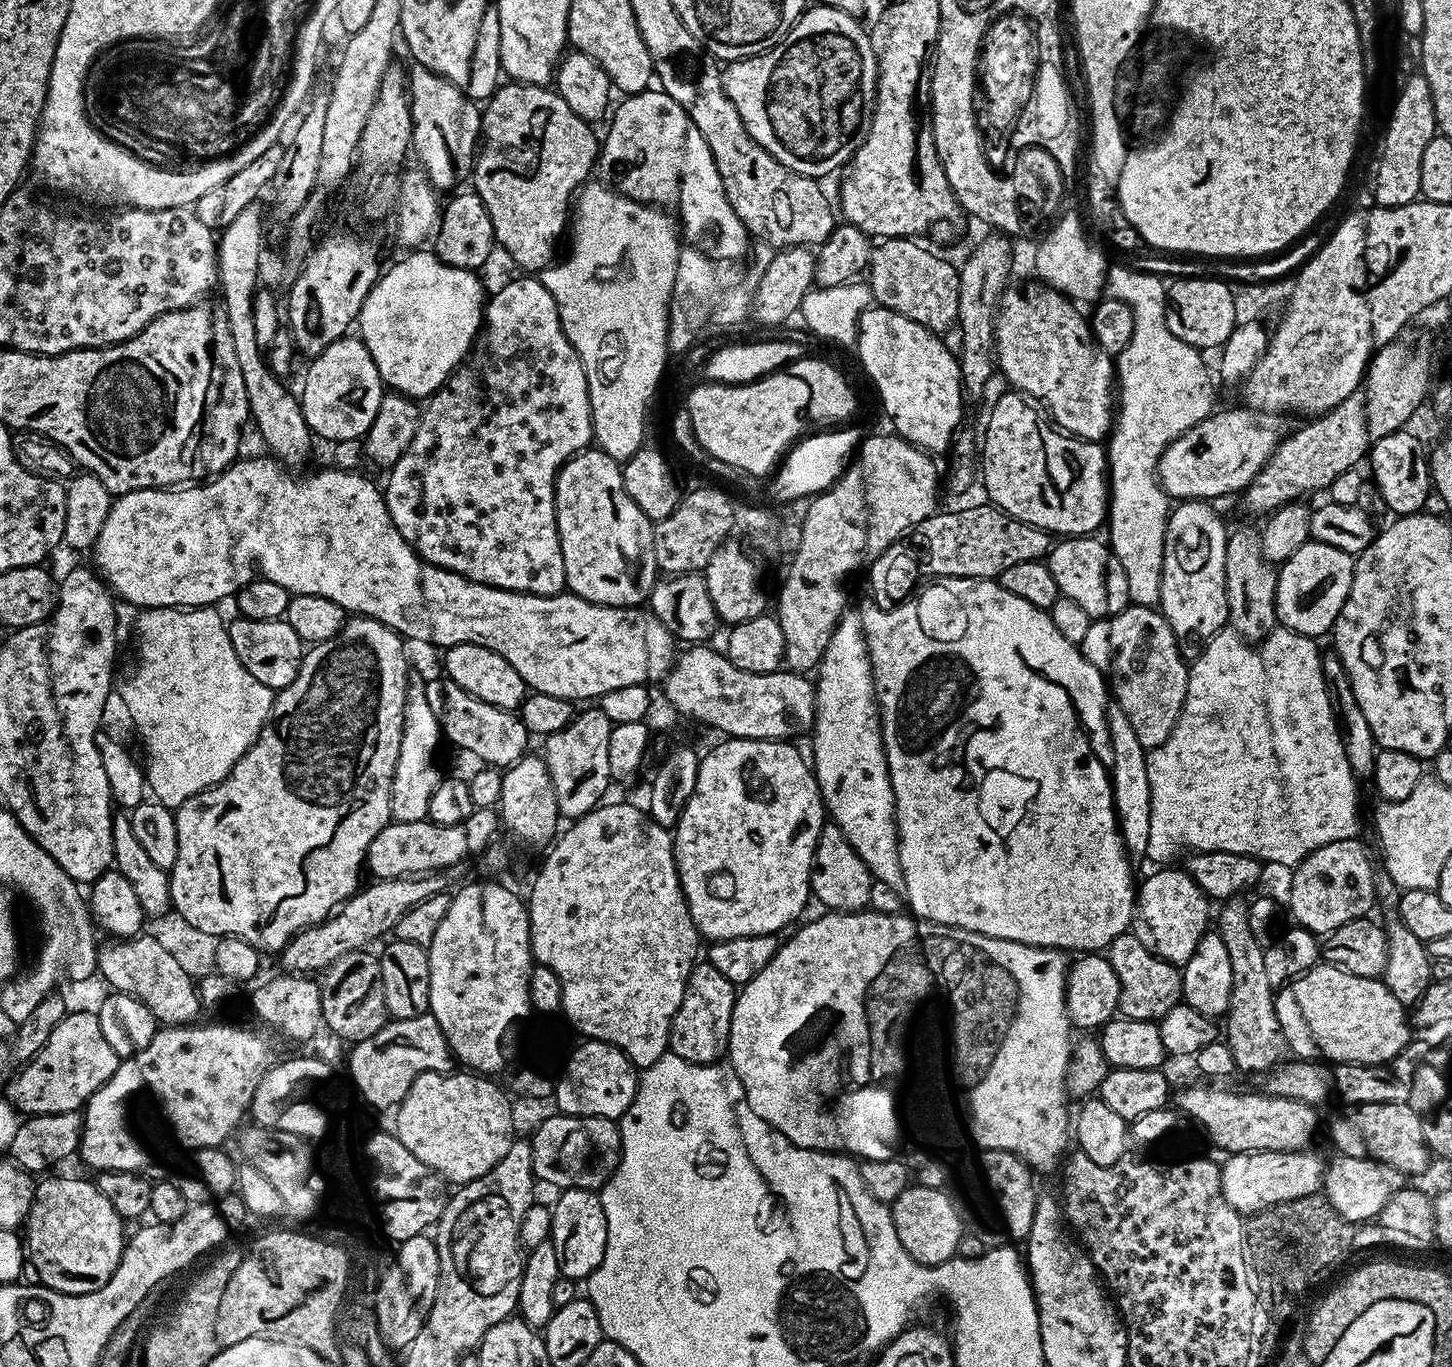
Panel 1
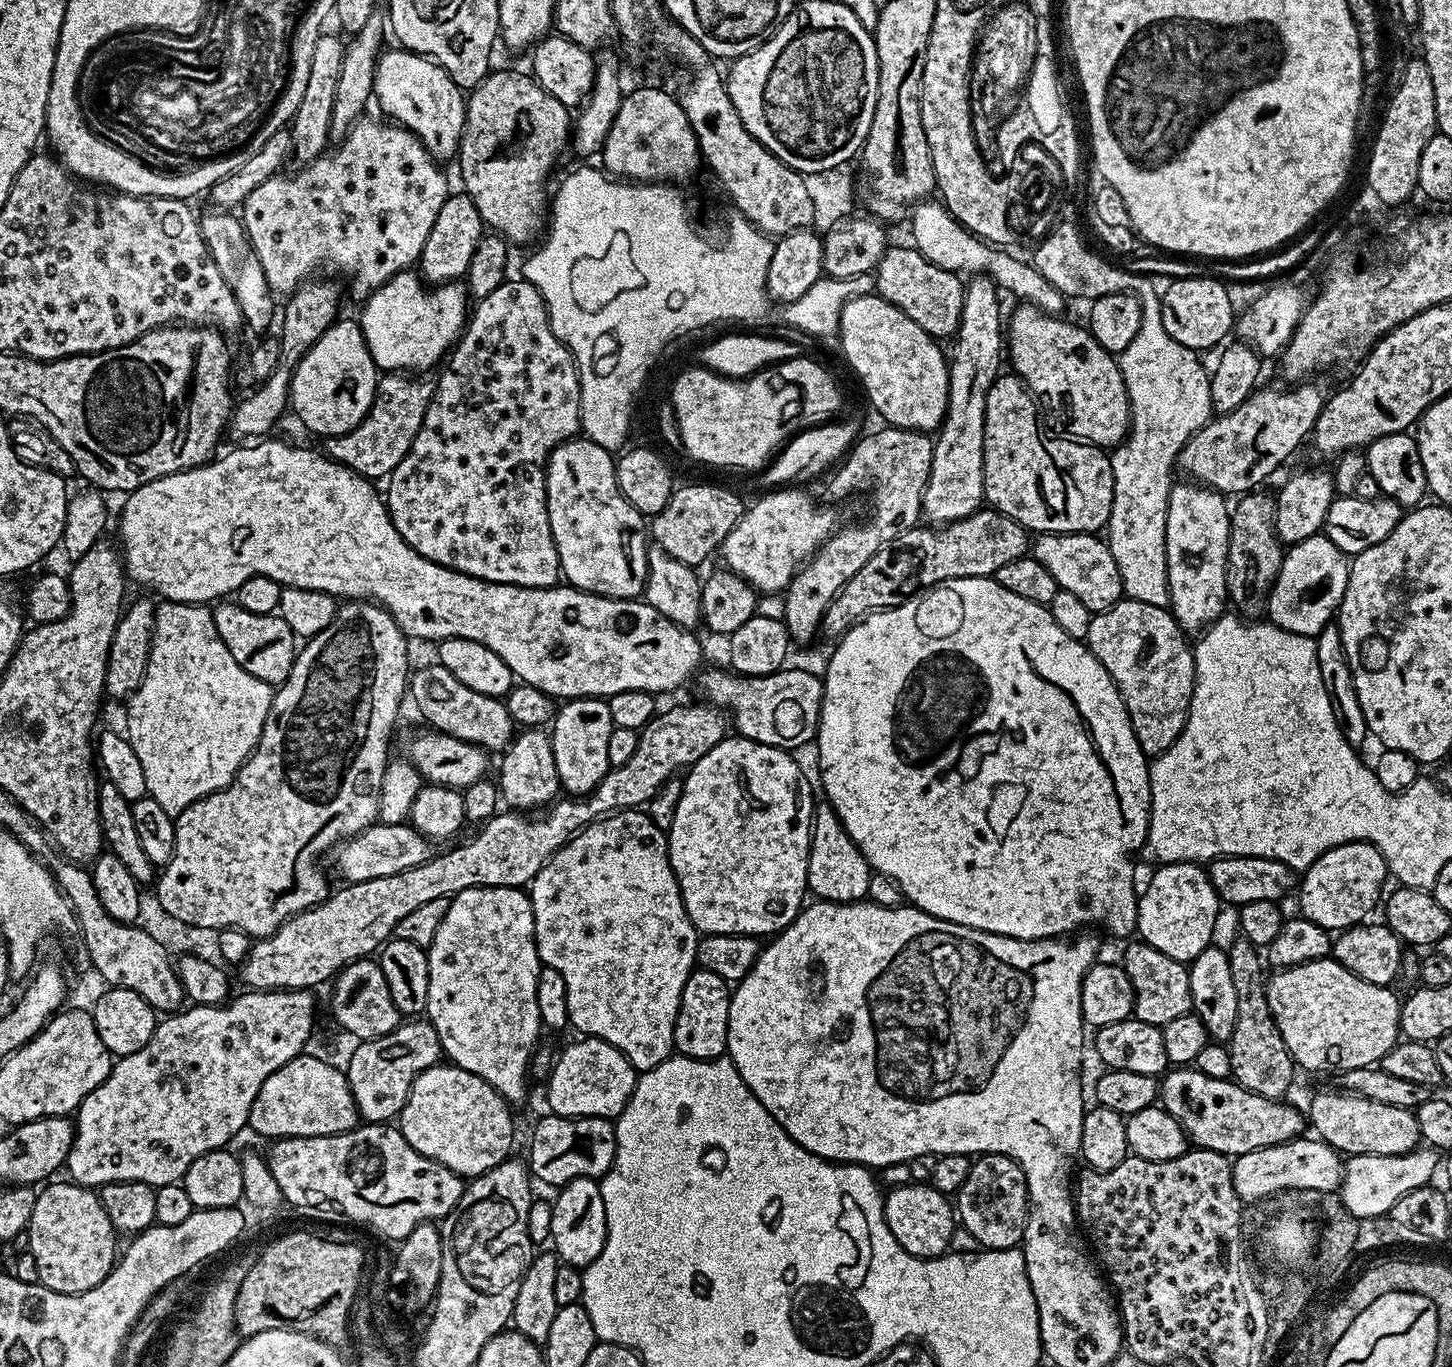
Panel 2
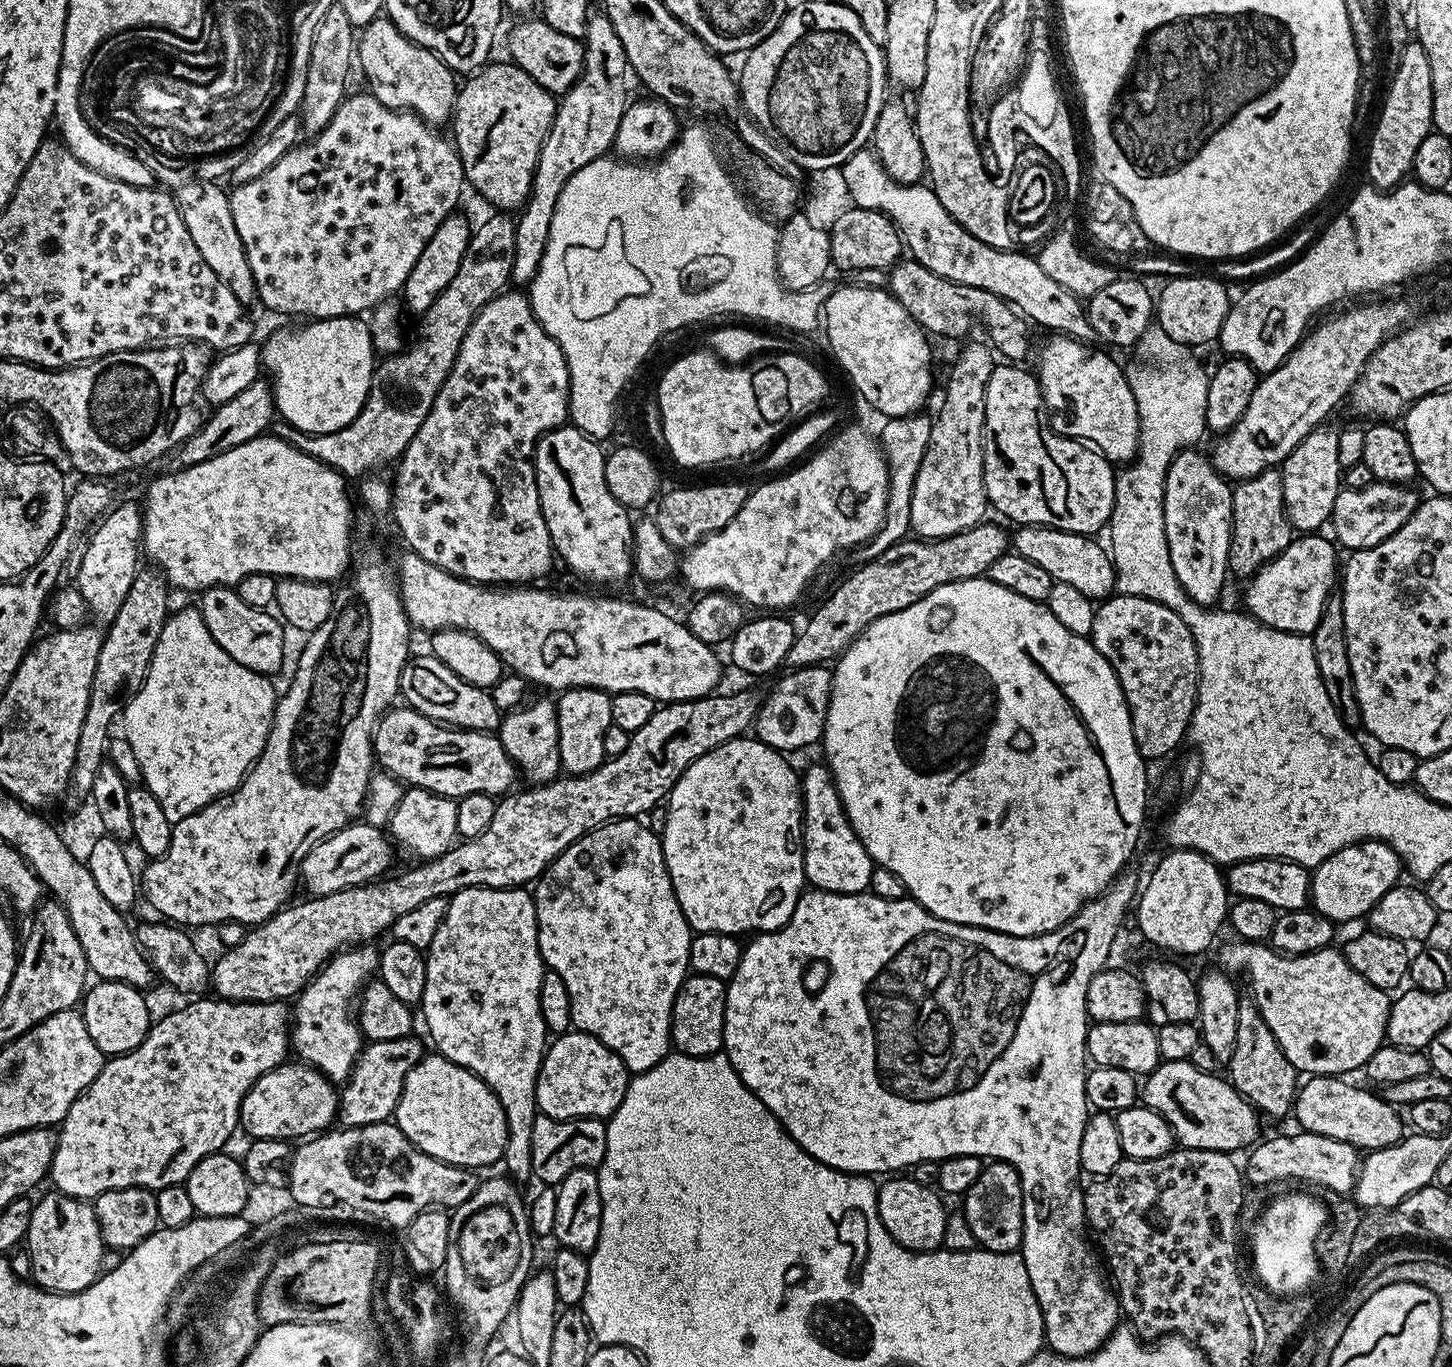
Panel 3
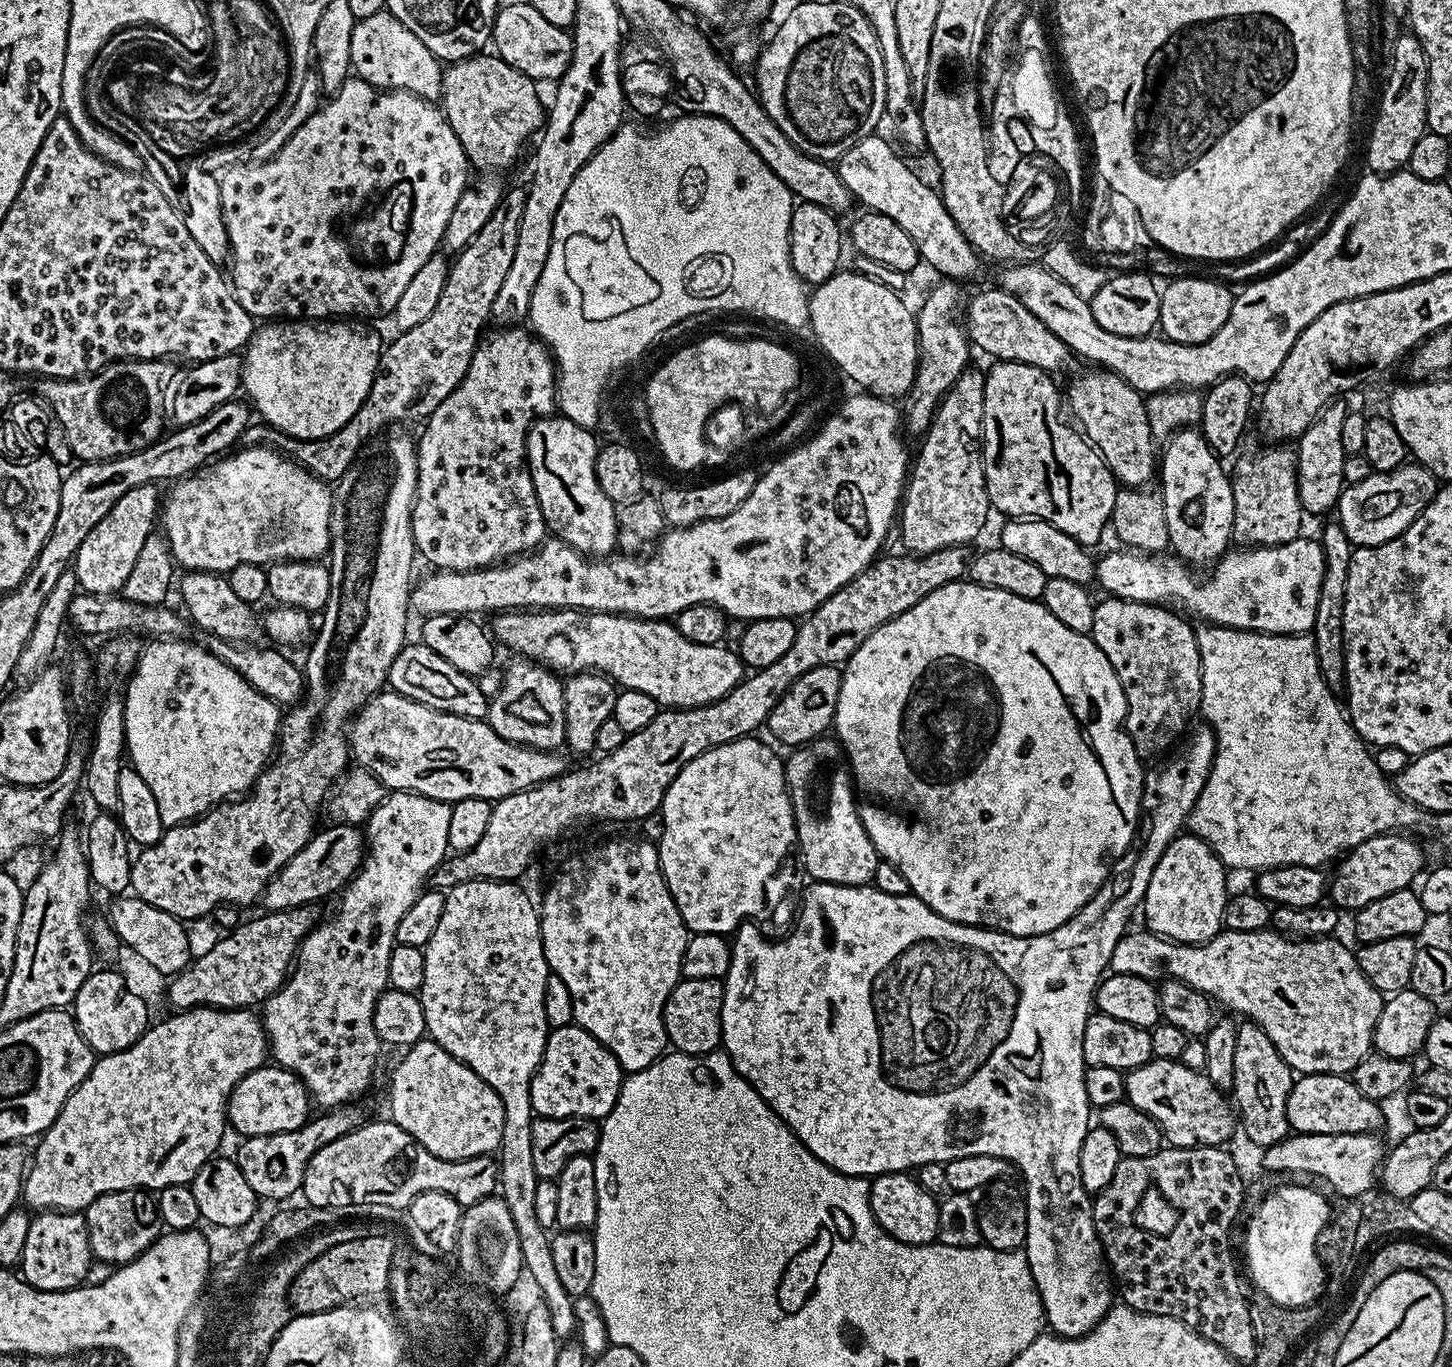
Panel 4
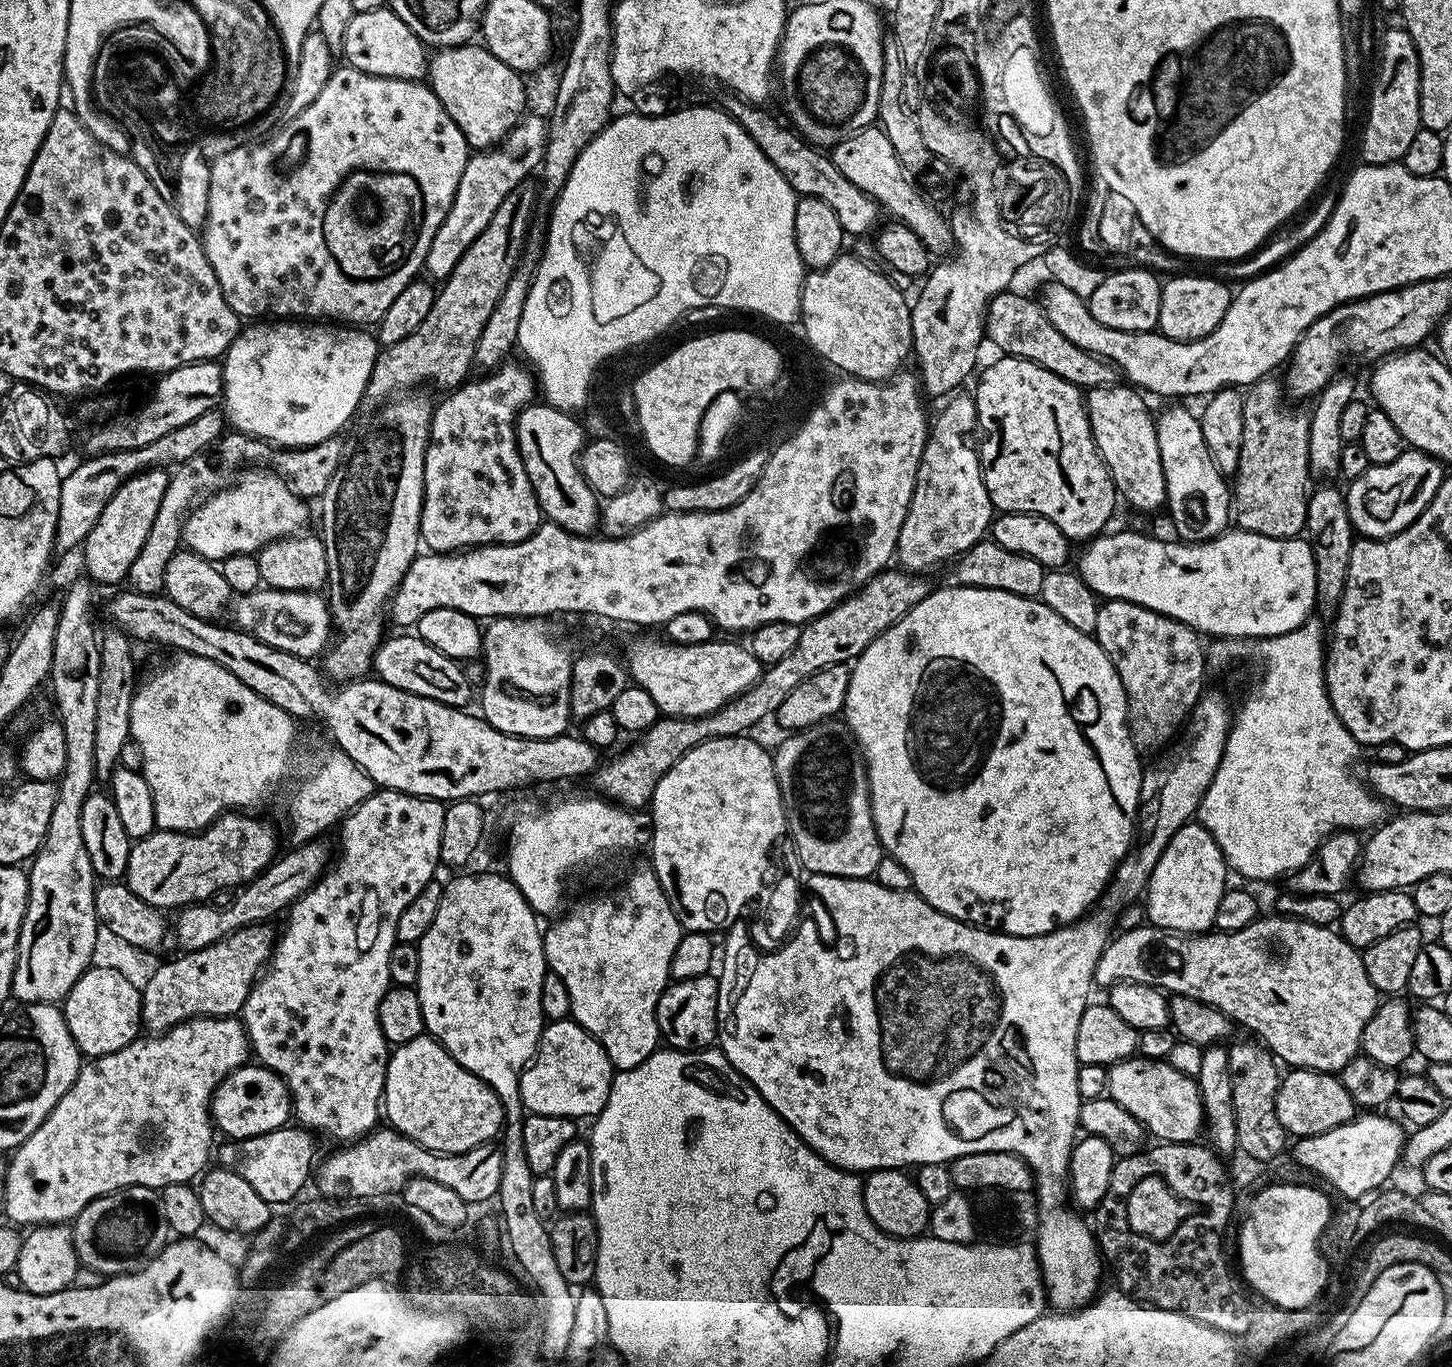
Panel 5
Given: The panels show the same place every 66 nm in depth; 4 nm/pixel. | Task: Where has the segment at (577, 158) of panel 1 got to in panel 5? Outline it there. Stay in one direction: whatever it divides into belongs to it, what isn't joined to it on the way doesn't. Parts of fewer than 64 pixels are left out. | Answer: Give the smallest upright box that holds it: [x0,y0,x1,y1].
[428,42,528,149]

